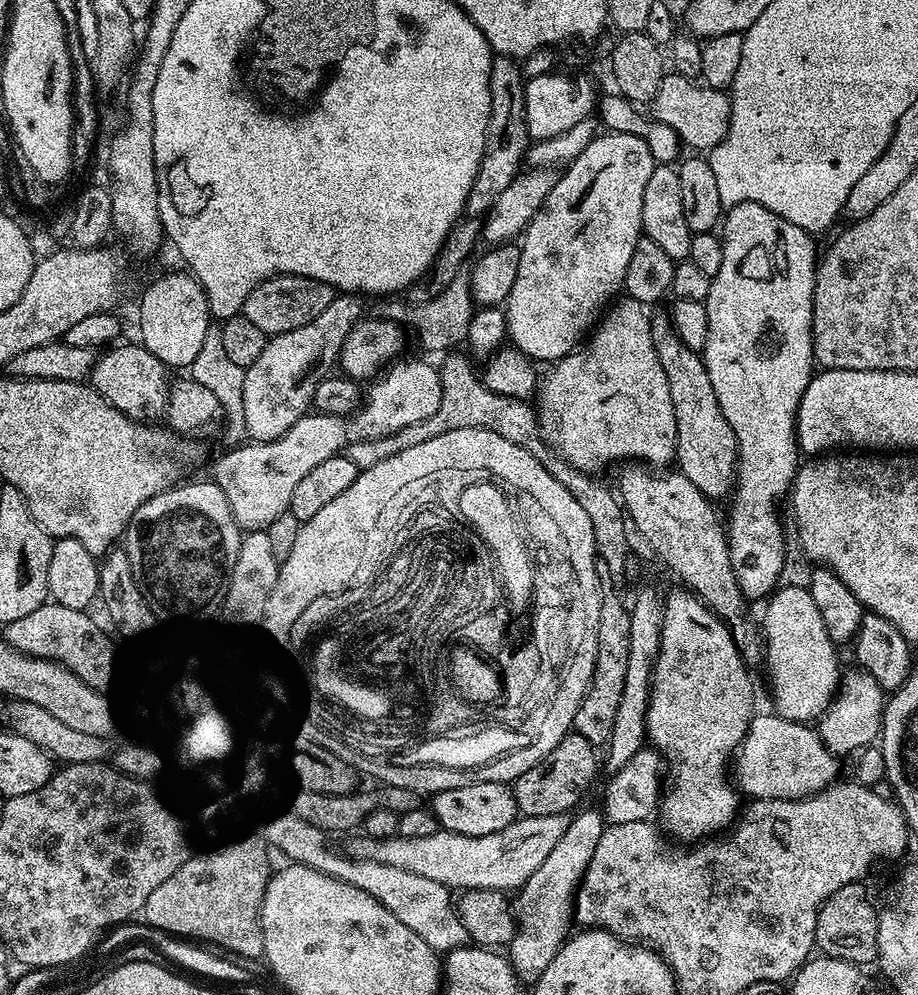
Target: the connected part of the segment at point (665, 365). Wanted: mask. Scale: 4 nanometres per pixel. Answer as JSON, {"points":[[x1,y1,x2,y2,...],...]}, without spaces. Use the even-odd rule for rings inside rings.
{"points":[[667,311,652,312,652,337,658,362,666,374,670,386,670,402,674,406,676,423,676,458,675,467,702,494,713,502,727,497,736,483,736,461,738,460,738,442,722,406,718,406,718,397,714,394,714,385,704,365,704,357,697,349,686,346,672,325,671,315]]}

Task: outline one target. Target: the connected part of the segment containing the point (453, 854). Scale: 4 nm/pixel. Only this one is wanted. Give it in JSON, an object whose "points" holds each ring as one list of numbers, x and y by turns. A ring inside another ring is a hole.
{"points":[[550,814,549,816,520,816,506,830,498,830,498,834,482,834,482,838,474,838,464,834,454,834,438,830,430,834,430,838,406,838,399,834,389,840,375,840,365,834,356,834,351,837,347,855,354,860,369,860,370,862,380,862,382,866,394,866,398,870,408,870,410,874,418,874,422,878,430,878,439,884,445,884,449,890,467,890,469,888,496,888,499,892,507,893,508,888,519,890,521,886,546,862,550,850,554,850,554,845,562,839,562,834,566,834,566,826,569,817]]}

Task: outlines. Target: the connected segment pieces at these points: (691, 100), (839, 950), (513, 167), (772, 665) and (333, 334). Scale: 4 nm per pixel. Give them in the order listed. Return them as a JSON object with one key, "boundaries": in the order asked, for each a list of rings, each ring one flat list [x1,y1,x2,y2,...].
{"boundaries":[[[669,71,661,78,661,84,658,86,657,93,654,94,650,101,650,108,657,121,670,126,680,137,681,145,692,147,692,150,711,150,714,146,718,146,718,142,722,142,722,138,726,138,728,133,728,123,730,122,730,114,732,113,732,101,727,91,710,88,703,82,697,82,690,77,684,77,676,71]],[[863,883,847,884,842,890,834,890,820,908,816,919,816,948,825,956,833,956,851,964,867,966,878,957,878,908,868,901]],[[496,56,490,66,490,118,486,126,486,142,484,143,484,153,480,159,480,169,474,178,474,186,470,186,470,194,464,203,464,216,483,217,494,206,498,194,514,182,514,178,520,175,522,165,525,163,530,147,530,137,526,126,526,98,524,97,524,85,526,76,520,73,520,68,515,59,511,56]],[[779,587,765,604,760,626,765,645,764,666,768,668,774,700,773,711,796,723,815,721,832,703,841,682,837,647,829,638,818,606,807,588]],[[338,294,306,326,298,330,283,332,269,339,266,350,244,369,245,382,242,391,242,426,249,432,253,441,277,440,294,426,303,416,309,415,312,408,314,390,337,367,340,351,350,334,350,330,365,315,366,304,359,295]]]}

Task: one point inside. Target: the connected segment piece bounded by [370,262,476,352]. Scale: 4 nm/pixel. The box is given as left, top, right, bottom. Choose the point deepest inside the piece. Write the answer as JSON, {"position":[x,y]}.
{"position":[441,322]}

